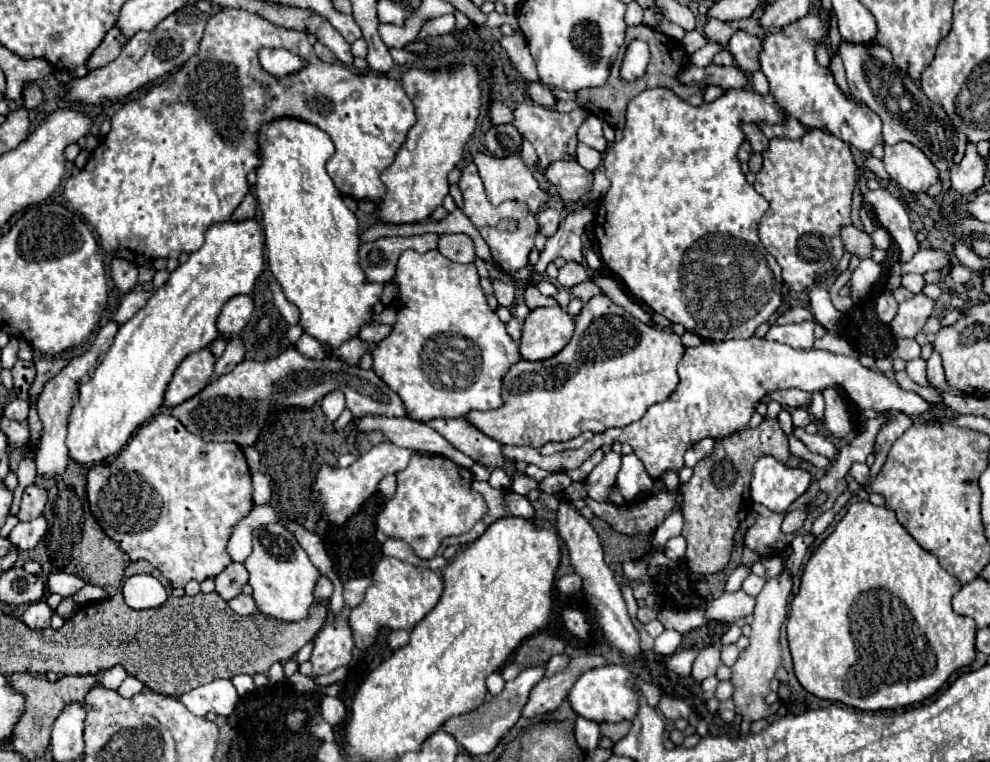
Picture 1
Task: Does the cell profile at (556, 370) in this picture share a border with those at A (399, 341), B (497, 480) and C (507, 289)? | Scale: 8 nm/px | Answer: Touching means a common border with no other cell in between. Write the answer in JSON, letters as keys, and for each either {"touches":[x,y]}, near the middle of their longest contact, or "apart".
{"A":{"touches":[500,393]},"B":"apart","C":"apart"}

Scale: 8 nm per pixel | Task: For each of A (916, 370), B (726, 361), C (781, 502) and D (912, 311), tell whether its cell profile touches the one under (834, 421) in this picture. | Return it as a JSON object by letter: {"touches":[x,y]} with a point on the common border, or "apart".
{"A":"apart","B":{"touches":[829,386]},"C":"apart","D":"apart"}

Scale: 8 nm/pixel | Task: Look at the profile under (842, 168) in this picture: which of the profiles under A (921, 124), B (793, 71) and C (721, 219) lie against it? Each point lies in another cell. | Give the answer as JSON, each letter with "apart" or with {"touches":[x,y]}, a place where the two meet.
{"A":"apart","B":{"touches":[832,135]},"C":{"touches":[761,240]}}

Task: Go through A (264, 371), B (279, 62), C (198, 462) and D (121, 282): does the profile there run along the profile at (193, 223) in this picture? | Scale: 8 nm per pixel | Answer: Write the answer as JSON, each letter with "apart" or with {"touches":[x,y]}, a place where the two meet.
{"A":"apart","B":{"touches":[287,50]},"C":"apart","D":{"touches":[125,260]}}

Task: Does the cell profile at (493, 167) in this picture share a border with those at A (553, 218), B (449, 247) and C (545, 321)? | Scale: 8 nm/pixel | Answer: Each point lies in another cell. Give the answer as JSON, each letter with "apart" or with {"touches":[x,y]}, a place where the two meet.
{"A":{"touches":[540,208]},"B":"apart","C":"apart"}

